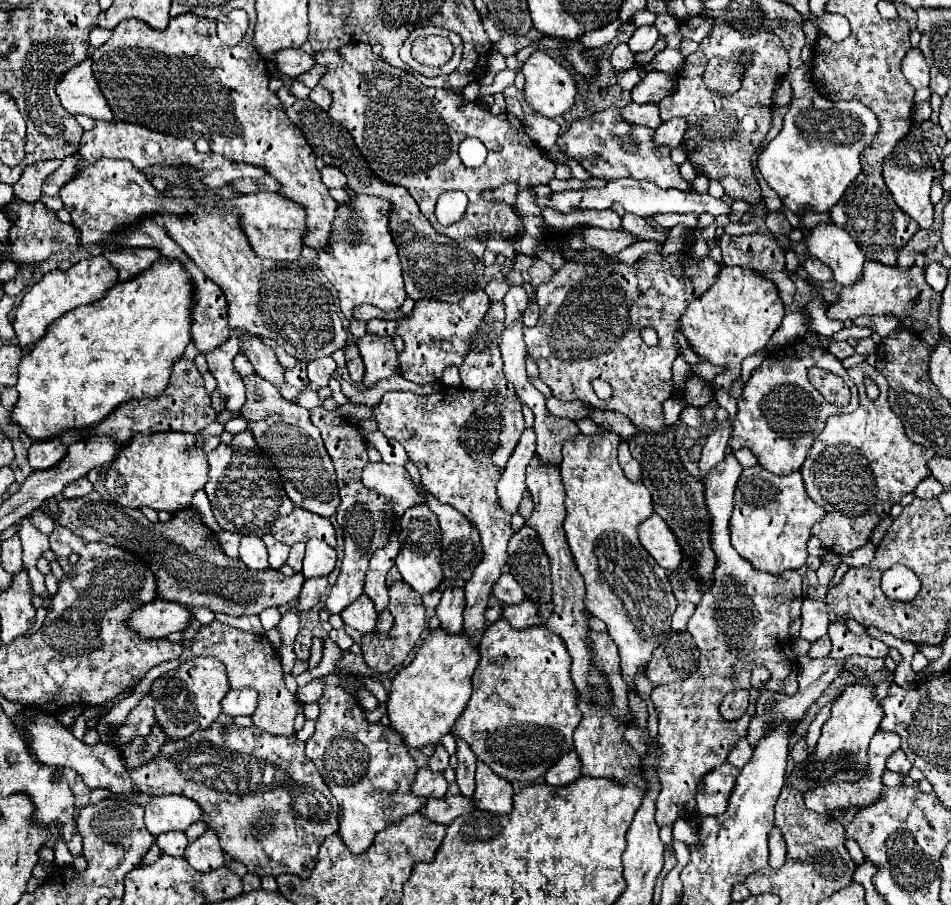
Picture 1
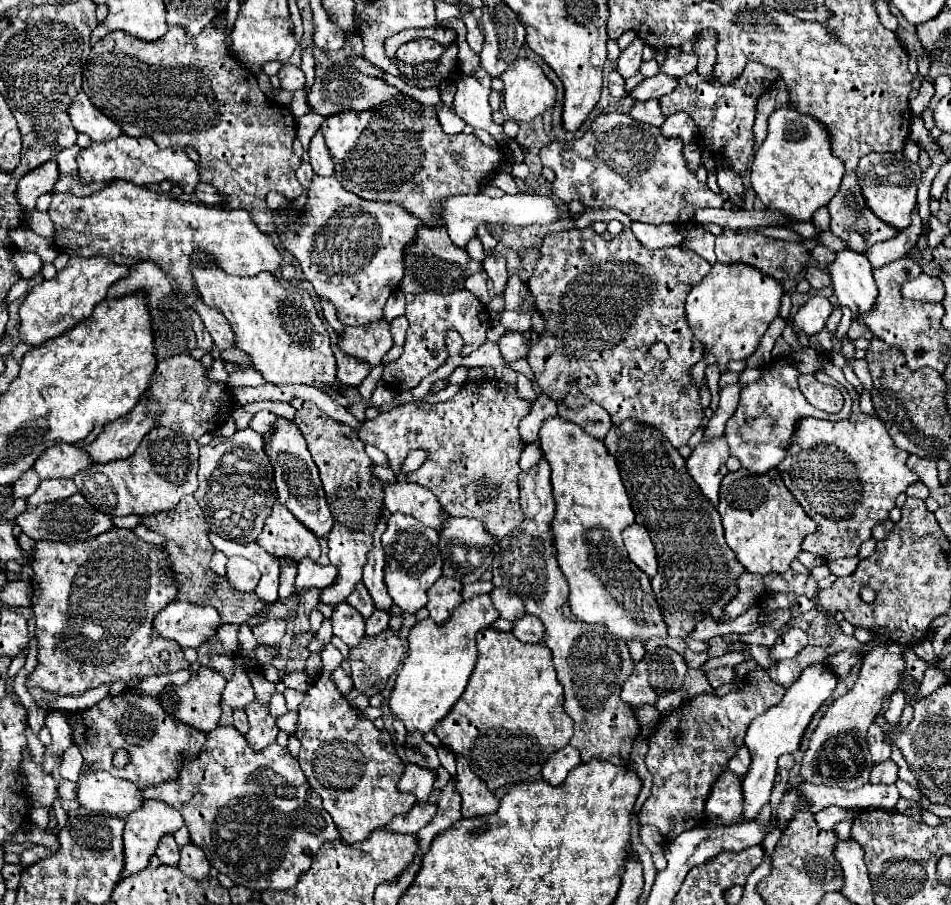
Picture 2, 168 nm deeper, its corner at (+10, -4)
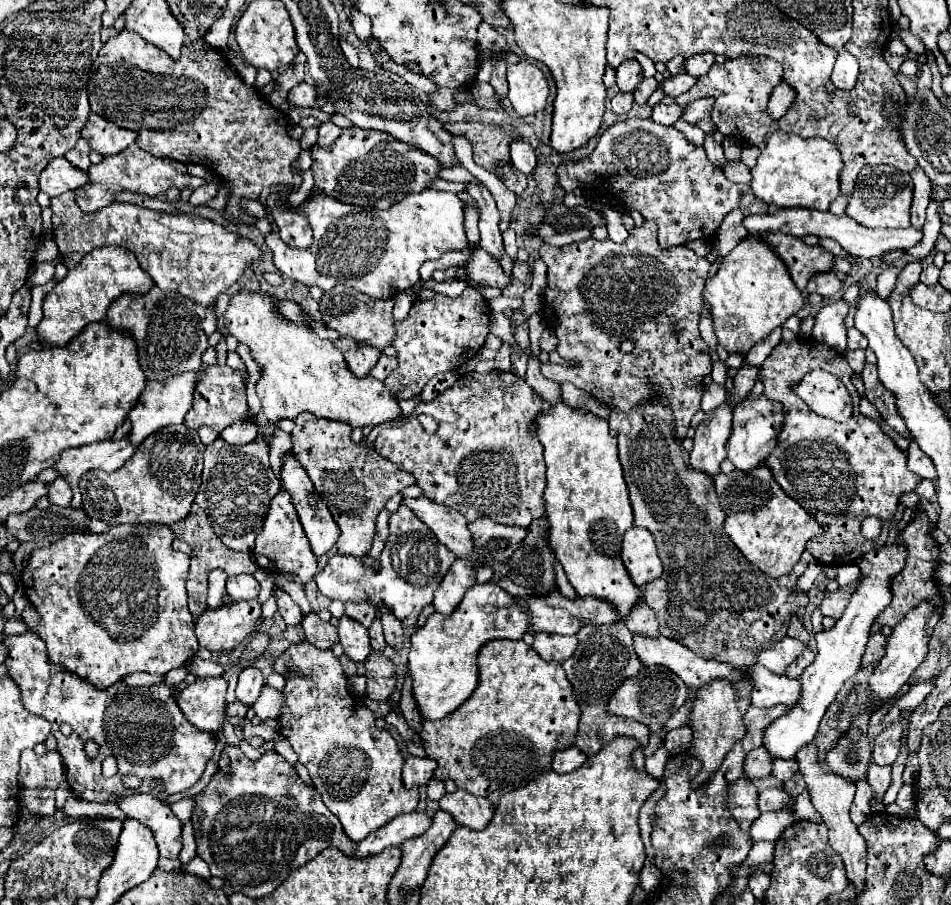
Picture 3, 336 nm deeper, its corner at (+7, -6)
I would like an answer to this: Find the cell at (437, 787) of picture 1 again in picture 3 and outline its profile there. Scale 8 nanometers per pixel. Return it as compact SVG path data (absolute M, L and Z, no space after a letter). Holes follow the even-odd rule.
M408 756L402 768L402 778L404 778L404 786L412 788L412 786L424 786L428 784L428 780L432 778L436 768L436 762L430 758L414 758Z

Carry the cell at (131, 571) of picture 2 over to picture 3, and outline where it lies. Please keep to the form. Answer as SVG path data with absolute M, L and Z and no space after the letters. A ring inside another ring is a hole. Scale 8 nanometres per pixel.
M124 524L124 526L112 526L108 532L102 532L102 534L82 532L82 534L64 536L60 542L54 542L50 548L32 550L30 558L28 558L28 566L22 572L22 584L24 584L28 600L36 606L36 610L40 614L38 636L42 636L42 640L46 640L47 652L52 658L52 662L62 664L66 670L72 670L74 674L92 682L98 688L108 688L132 672L148 672L148 674L164 676L166 672L184 666L192 656L196 656L198 642L196 642L196 634L192 634L194 616L190 614L188 604L186 604L186 576L188 576L188 568L190 568L190 558L184 552L174 550L172 542L174 542L174 532L168 526L160 526L160 524L156 524L156 526L154 524L152 526L130 524L128 526L128 524Z

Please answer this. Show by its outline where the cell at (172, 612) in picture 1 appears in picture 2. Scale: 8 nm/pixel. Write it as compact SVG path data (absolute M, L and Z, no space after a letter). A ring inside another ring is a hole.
M169 602L157 616L153 618L153 632L161 634L163 638L175 640L179 646L189 646L189 648L199 648L201 642L207 638L215 636L215 628L221 624L219 614L211 606L197 606L189 602Z

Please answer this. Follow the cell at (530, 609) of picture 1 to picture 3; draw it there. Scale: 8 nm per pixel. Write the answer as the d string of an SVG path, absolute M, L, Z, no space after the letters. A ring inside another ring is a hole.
M538 632L534 634L534 650L548 662L564 662L576 652L576 636Z

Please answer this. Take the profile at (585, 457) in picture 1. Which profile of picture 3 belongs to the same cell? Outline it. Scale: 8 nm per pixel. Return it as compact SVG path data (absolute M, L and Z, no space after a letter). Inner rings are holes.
M562 400L552 404L548 412L540 412L536 418L536 438L544 446L544 460L546 460L546 518L550 524L550 544L564 566L564 572L574 586L580 598L584 596L598 596L610 602L620 618L626 618L632 606L640 600L640 590L632 584L622 560L620 560L620 544L624 532L632 526L632 506L628 500L628 488L622 476L622 466L618 462L618 448L616 438L608 432L608 422L588 410L570 408Z

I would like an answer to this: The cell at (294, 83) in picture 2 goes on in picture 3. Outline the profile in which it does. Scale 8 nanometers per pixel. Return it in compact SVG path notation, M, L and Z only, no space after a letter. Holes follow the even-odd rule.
M302 82L302 84L298 84L296 88L292 88L292 90L288 92L288 100L290 100L294 106L314 108L314 106L316 106L316 100L318 100L318 92L316 92L316 88L312 88L310 84Z

